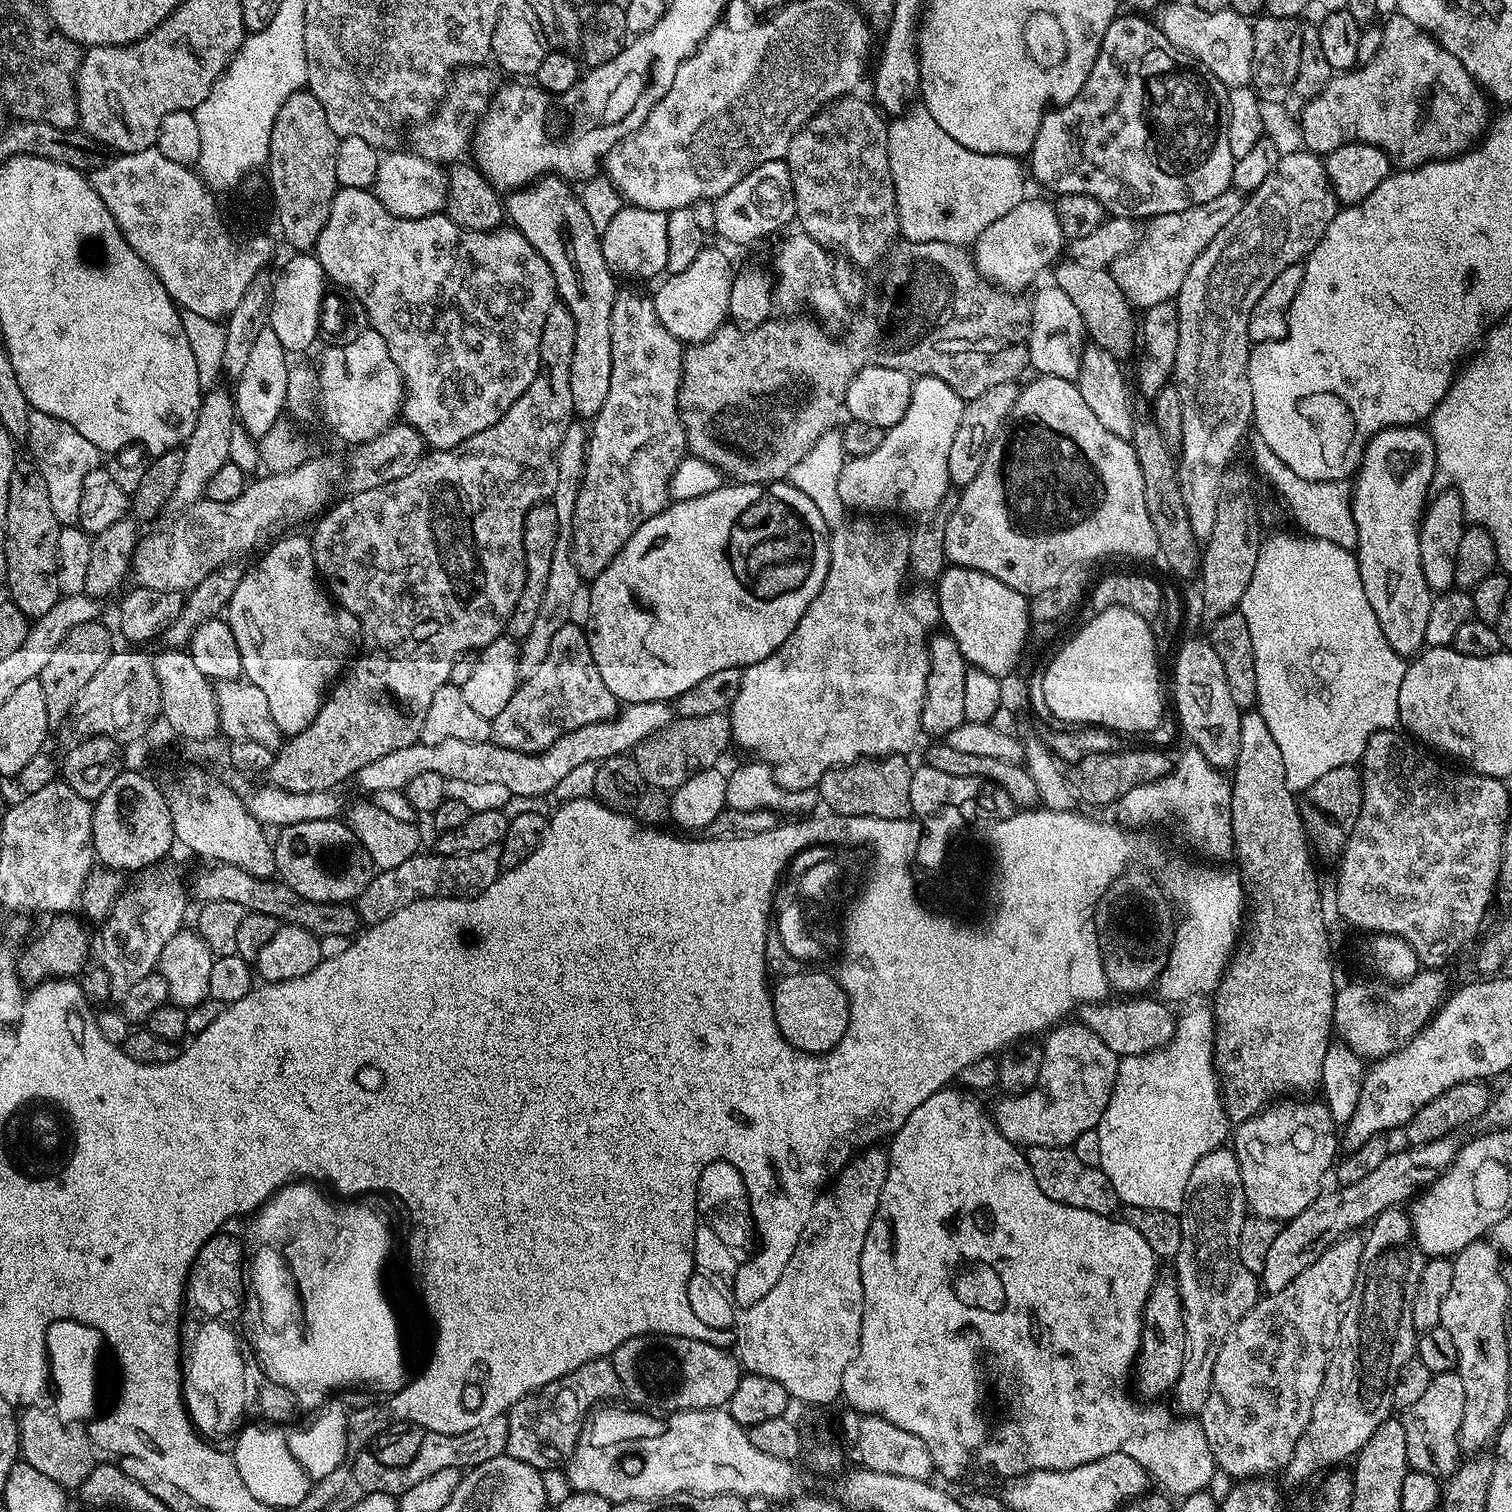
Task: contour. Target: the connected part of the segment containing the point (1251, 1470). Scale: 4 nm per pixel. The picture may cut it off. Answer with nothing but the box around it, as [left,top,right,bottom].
[1198,1234,1365,1478]

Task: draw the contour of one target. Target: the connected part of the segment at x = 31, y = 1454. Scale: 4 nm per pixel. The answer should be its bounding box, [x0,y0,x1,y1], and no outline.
[18,1406,98,1490]

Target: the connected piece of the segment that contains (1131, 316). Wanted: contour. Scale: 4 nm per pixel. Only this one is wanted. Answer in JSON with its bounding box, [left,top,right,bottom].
[1054,259,1138,357]

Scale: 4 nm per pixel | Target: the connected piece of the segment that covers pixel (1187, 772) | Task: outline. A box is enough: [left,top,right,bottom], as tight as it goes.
[1118,746,1233,855]

